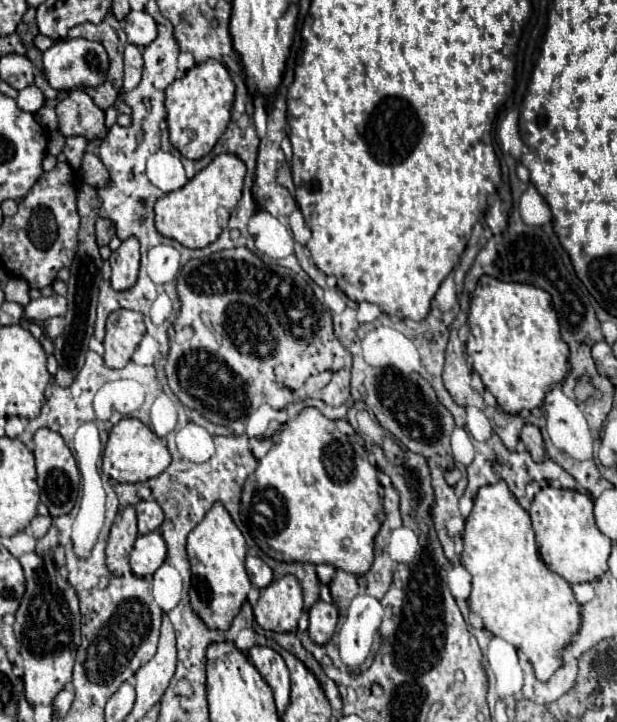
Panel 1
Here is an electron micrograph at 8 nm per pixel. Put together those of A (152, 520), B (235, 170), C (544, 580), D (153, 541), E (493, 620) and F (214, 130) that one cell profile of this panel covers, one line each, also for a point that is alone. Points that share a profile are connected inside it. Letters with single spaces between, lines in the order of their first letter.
A
B
C E
D
F

